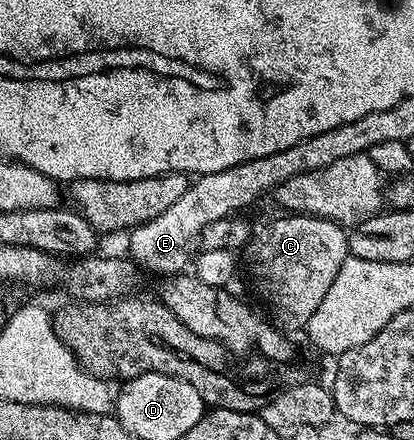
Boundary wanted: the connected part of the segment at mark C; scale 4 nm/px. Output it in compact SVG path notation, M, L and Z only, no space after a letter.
M286 213L281 217L251 238L244 256L255 285L274 310L273 322L283 332L301 332L308 325L308 317L324 301L332 281L336 281L340 265L350 255L350 236L342 224L314 213Z

